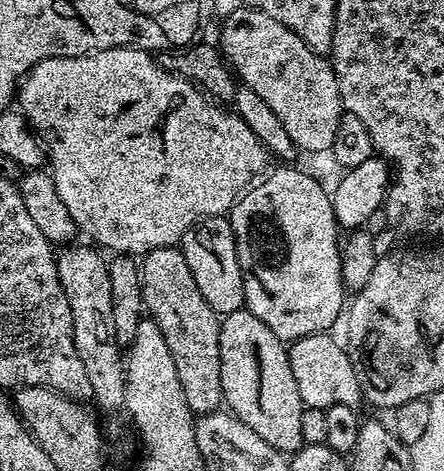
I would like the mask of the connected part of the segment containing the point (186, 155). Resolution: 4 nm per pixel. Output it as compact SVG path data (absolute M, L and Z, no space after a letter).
M134 46L98 50L95 54L82 54L80 58L41 60L22 79L17 90L17 106L28 125L45 143L45 150L49 155L49 173L56 184L62 203L69 208L69 215L78 229L83 234L87 233L92 238L88 238L92 243L98 244L104 251L113 250L116 255L144 256L153 249L165 249L182 243L183 234L190 226L194 226L201 218L226 215L244 191L268 169L269 153L266 147L239 114L212 100L187 78L182 78L179 74L170 74L148 51L137 50Z

